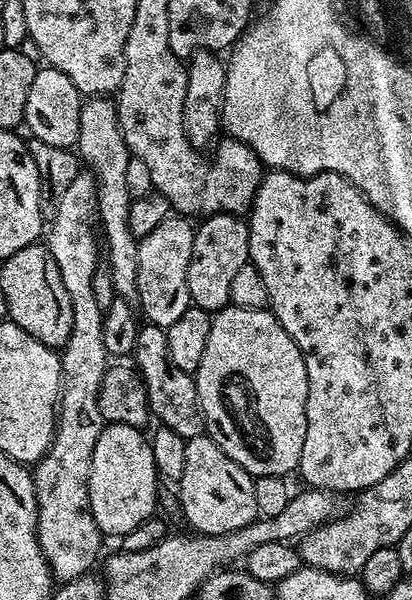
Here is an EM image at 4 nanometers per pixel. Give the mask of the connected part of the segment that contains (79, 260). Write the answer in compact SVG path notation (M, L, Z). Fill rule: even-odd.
M80 171L77 179L73 179L73 183L69 183L69 187L61 194L61 203L57 203L57 211L54 217L50 218L49 228L45 233L45 244L57 263L57 271L61 271L61 283L65 283L65 291L69 291L69 303L73 303L73 331L69 331L69 339L61 350L63 388L59 395L55 442L51 444L49 451L42 459L35 462L33 466L35 494L39 508L35 533L39 537L39 546L49 563L54 580L59 583L77 579L92 568L91 564L95 560L96 562L100 560L101 534L93 519L93 511L89 503L89 471L93 459L93 447L97 447L97 439L105 424L99 410L99 388L101 379L105 379L109 354L103 335L104 311L98 307L93 293L94 272L101 262L101 256L99 256L101 241L98 236L95 238L95 229L97 231L95 178L90 172Z

